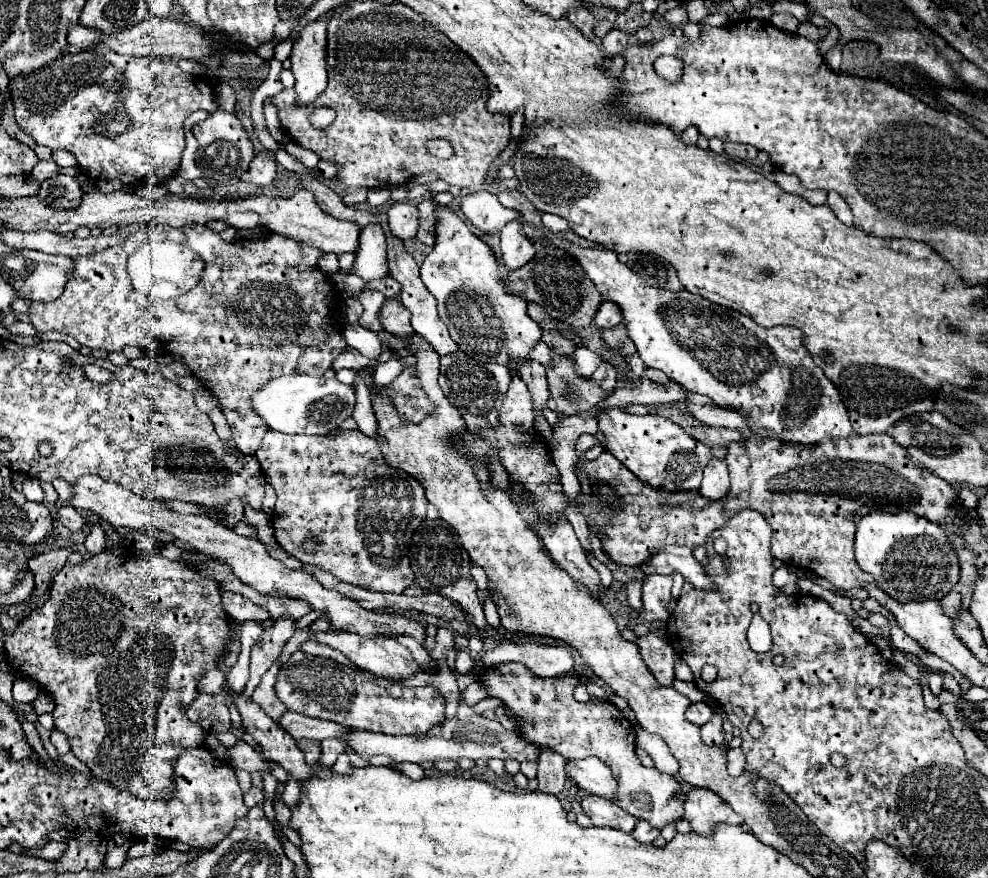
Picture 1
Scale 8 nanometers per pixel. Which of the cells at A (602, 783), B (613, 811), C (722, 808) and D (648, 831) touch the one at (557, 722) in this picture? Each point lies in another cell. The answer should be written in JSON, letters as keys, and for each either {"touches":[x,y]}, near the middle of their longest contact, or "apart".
{"A":{"touches":[607,765]},"B":{"touches":[626,811]},"C":{"touches":[682,809]},"D":{"touches":[648,822]}}

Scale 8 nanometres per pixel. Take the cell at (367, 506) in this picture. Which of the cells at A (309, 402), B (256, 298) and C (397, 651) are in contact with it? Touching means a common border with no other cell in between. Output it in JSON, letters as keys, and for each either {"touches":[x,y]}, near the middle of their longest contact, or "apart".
{"A":{"touches":[297,433]},"B":{"touches":[261,441]},"C":"apart"}

